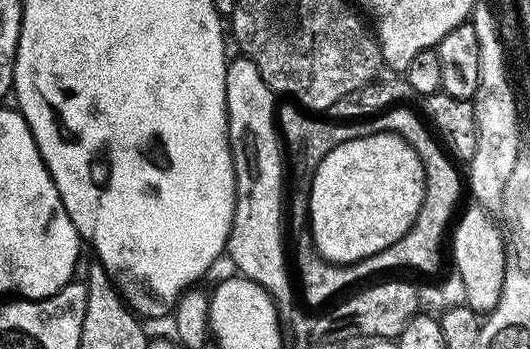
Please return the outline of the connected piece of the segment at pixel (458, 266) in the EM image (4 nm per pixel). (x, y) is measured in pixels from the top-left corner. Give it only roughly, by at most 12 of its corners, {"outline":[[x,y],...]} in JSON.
{"outline":[[483,205],[450,234],[452,266],[484,316],[506,285],[501,227]]}

